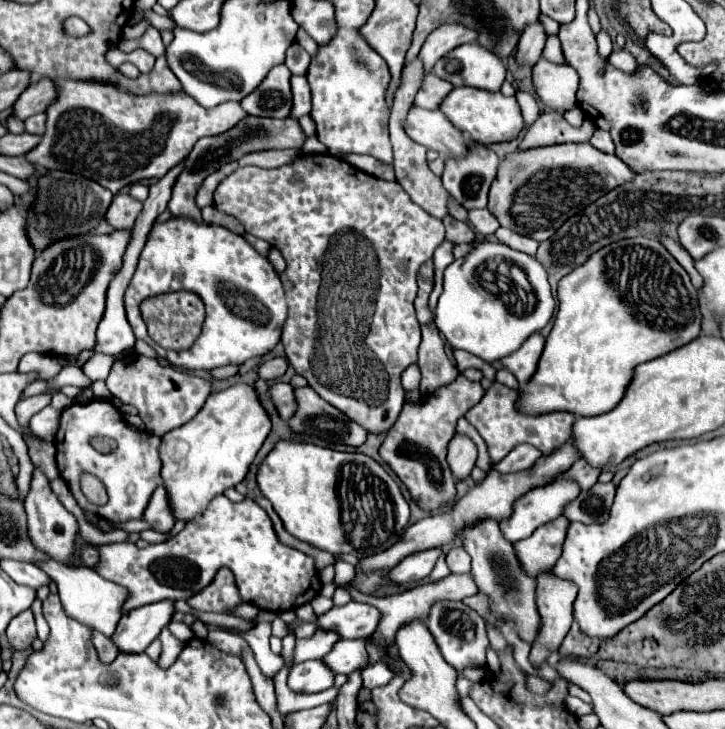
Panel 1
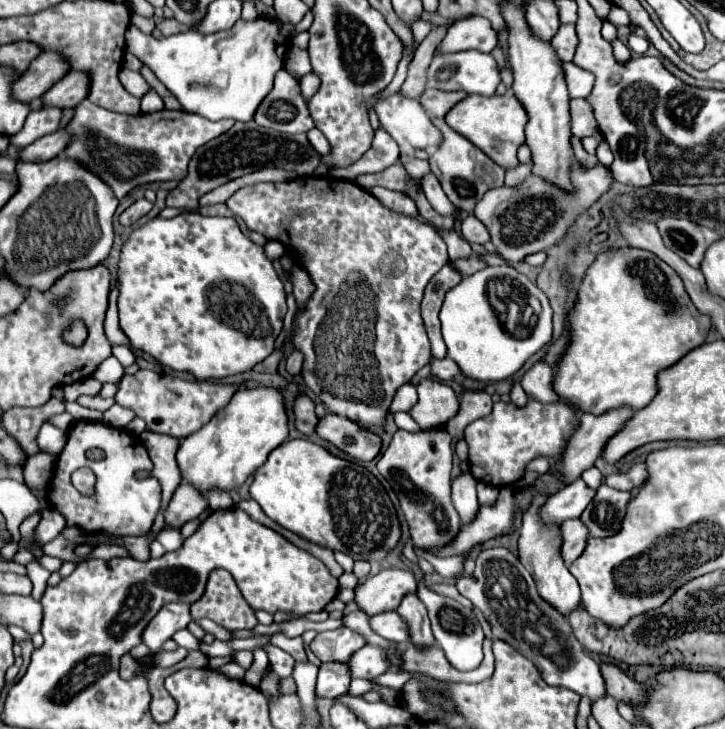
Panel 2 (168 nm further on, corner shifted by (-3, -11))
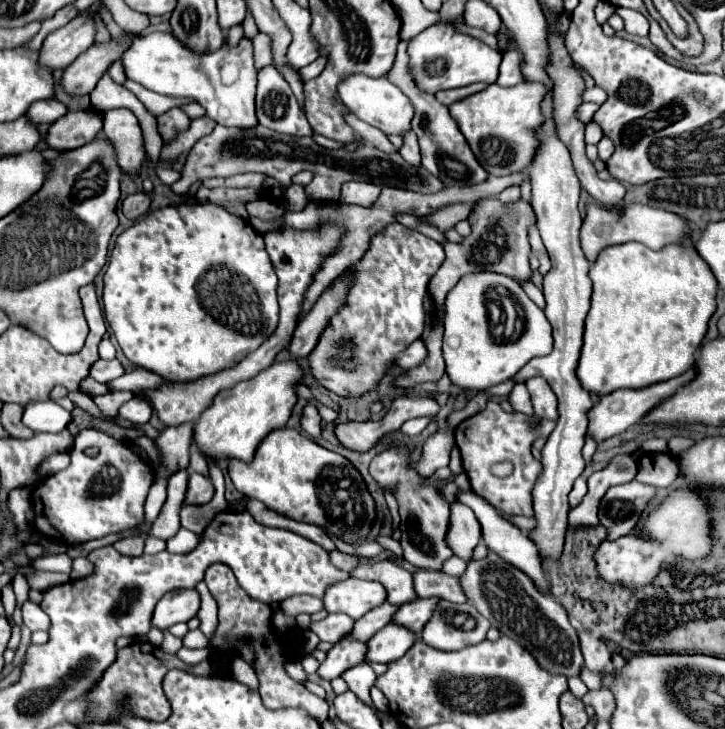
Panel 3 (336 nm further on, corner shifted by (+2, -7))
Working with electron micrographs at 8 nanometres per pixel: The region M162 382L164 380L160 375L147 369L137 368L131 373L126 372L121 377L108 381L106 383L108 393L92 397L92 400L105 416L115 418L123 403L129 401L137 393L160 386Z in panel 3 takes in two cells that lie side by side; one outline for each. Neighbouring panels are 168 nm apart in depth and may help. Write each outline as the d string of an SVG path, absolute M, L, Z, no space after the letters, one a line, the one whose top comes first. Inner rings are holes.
M137 368L133 372L126 372L117 379L112 379L106 384L108 392L131 391L135 394L145 390L154 389L164 382L163 377L147 369Z
M118 391L92 397L92 400L95 401L96 406L101 409L105 416L115 418L119 407L133 398L133 396L134 393L131 391Z

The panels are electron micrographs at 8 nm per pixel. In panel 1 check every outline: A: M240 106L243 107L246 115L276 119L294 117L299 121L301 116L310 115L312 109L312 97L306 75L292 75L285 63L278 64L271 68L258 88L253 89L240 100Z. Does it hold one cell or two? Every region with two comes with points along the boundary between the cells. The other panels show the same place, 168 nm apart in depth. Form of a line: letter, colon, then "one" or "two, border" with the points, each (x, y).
A: two, border (292, 75), (289, 79), (291, 91), (290, 116)

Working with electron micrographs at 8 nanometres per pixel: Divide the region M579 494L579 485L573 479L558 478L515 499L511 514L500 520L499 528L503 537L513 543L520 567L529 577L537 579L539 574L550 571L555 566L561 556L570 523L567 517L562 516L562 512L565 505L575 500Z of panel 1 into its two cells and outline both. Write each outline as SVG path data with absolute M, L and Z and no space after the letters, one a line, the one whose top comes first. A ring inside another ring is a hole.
M558 478L553 482L546 483L544 486L523 494L523 496L515 499L511 514L505 517L504 520L500 520L499 528L503 537L512 543L524 540L524 538L531 536L539 526L547 524L547 522L551 522L561 516L565 505L575 500L579 494L579 485L573 479L568 478Z
M559 516L535 529L535 532L513 543L513 549L520 567L528 576L537 579L539 574L550 571L561 556L562 546L566 539L567 517Z

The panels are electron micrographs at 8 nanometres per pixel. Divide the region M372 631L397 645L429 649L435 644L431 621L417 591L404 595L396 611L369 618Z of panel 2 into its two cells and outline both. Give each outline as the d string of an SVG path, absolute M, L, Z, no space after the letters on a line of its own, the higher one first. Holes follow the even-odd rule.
M417 591L404 595L396 609L406 621L410 630L409 645L416 649L429 649L435 644L431 621L424 603L418 598Z
M387 611L369 618L372 631L397 645L409 645L410 630L406 621L396 611Z

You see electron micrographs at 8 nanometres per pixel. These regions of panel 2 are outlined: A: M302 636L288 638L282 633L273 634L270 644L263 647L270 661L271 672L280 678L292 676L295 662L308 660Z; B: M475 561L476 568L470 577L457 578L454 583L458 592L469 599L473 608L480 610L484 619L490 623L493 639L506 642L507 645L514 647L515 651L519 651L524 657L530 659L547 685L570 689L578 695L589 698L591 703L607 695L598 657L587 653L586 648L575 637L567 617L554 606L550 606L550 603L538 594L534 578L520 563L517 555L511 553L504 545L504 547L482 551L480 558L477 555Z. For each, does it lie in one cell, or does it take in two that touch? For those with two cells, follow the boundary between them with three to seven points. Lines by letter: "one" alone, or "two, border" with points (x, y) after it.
A: two, border (270, 644), (285, 650), (295, 661)
B: one

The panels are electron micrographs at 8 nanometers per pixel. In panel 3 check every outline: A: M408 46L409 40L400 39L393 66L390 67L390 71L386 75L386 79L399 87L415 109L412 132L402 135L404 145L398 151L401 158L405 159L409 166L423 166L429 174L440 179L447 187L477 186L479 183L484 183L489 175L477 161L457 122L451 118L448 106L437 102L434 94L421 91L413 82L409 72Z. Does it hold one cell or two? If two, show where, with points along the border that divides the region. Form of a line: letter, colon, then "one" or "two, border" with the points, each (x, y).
A: two, border (411, 133), (416, 137), (421, 157), (420, 163), (422, 165)

